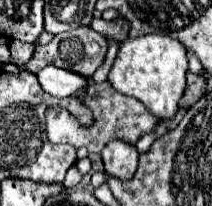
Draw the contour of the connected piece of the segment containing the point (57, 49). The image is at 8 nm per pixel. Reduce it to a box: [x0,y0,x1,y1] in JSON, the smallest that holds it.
[23,27,107,77]

